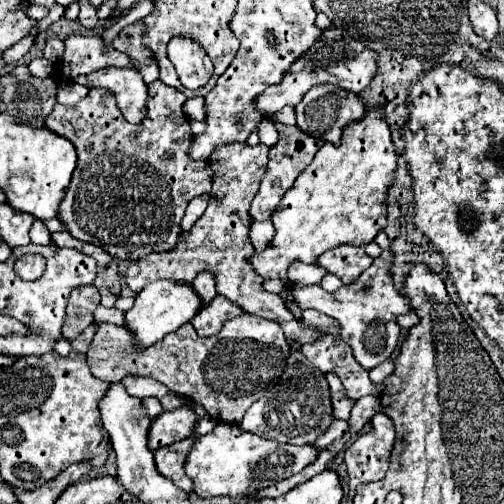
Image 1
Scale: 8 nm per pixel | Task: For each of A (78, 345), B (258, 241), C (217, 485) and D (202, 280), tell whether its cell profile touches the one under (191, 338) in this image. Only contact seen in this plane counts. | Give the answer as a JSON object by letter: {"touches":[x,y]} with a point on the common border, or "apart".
{"A":{"touches":[92,338]},"B":"apart","C":{"touches":[226,422]},"D":"apart"}

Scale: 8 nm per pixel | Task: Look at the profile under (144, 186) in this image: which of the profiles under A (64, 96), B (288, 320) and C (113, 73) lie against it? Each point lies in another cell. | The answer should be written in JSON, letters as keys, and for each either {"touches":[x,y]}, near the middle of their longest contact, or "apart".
{"A":{"touches":[76,102]},"B":{"touches":[160,251]},"C":{"touches":[119,107]}}

